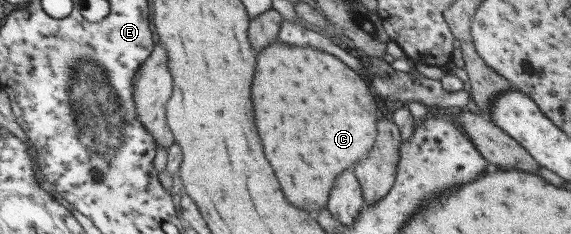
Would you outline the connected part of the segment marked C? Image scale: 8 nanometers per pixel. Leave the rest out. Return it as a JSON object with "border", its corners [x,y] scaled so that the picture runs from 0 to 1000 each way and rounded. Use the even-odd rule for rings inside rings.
{"border":[[[496,175],[464,209],[454,235],[443,355],[447,526],[499,842],[553,919],[574,885],[590,756],[653,645],[664,466],[636,329],[587,235]]]}

